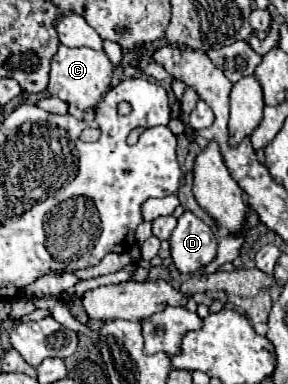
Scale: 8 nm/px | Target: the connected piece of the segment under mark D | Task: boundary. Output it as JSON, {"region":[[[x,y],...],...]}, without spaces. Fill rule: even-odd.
{"region":[[[184,212],[178,218],[178,226],[168,242],[172,262],[182,274],[194,274],[216,258],[218,240],[212,228],[192,212]]]}

